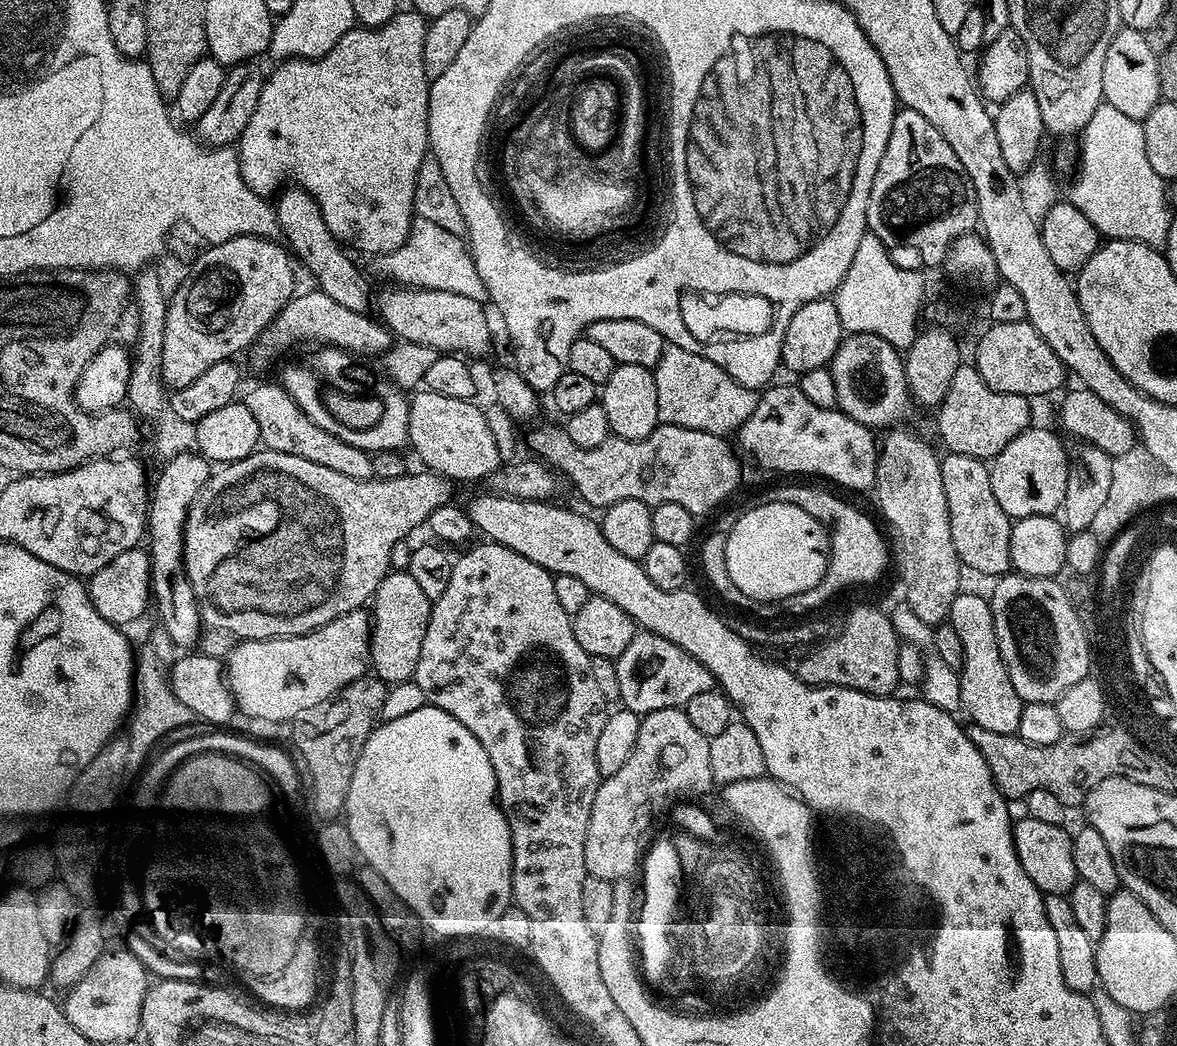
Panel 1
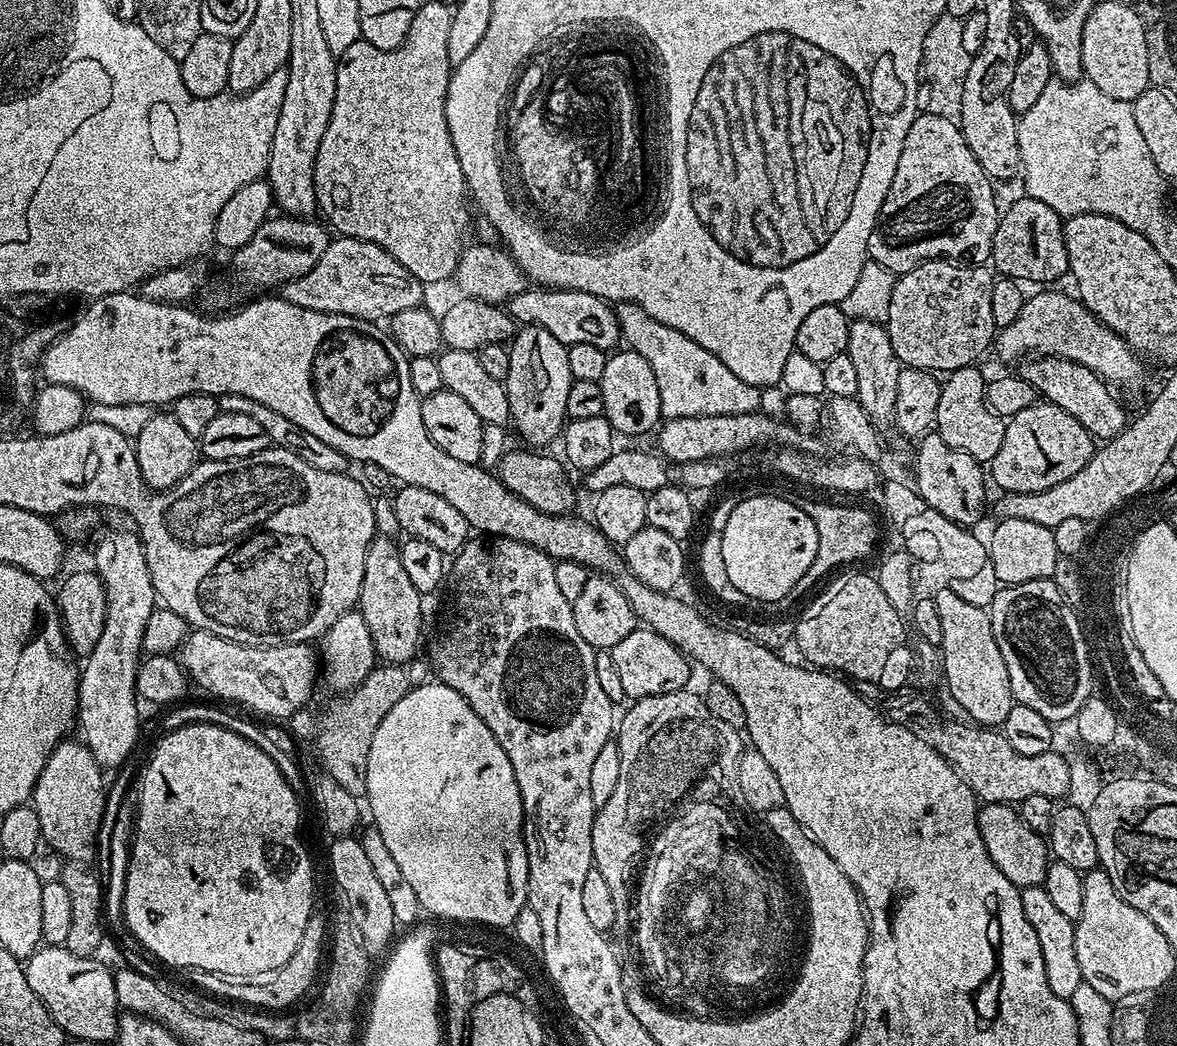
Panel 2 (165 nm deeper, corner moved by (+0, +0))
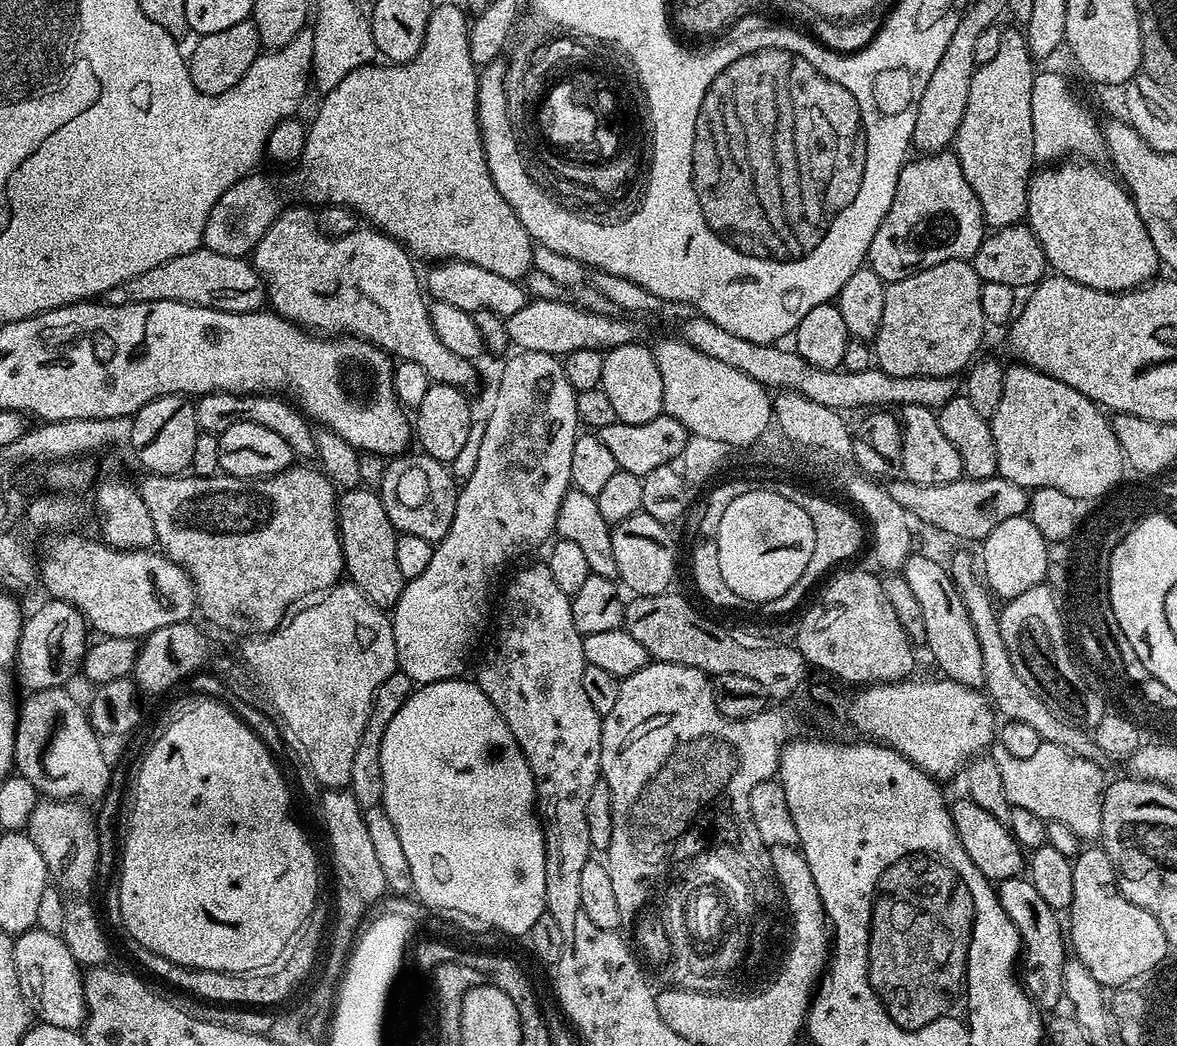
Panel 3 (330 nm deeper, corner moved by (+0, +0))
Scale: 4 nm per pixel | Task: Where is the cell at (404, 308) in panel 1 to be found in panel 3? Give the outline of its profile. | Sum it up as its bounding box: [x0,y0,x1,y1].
[102,246,266,312]

